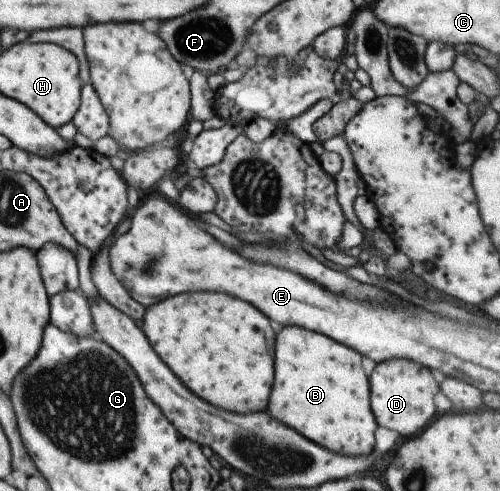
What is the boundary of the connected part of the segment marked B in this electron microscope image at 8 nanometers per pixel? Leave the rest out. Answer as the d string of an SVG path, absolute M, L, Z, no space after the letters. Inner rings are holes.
M284 326L276 334L274 384L266 412L328 450L358 456L374 448L372 432L376 422L368 406L368 378L362 372L360 356L318 332Z

